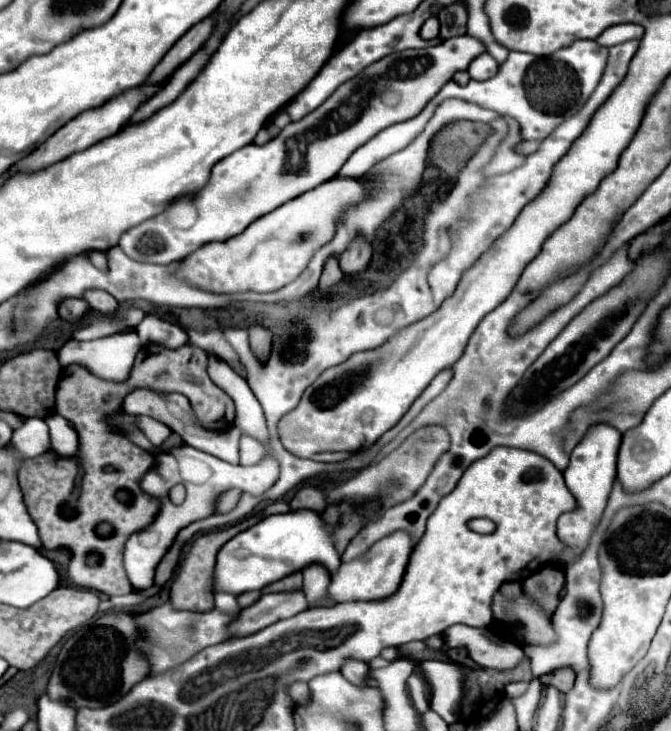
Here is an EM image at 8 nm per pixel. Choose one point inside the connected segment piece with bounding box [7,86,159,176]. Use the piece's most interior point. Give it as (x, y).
(92, 126)

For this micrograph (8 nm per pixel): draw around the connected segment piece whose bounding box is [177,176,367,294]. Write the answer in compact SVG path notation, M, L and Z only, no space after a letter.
M337 176L335 180L327 180L307 194L285 202L279 210L255 220L237 238L229 238L227 242L209 242L207 246L195 250L181 260L177 276L215 294L279 290L293 282L305 270L315 250L335 236L335 220L343 214L343 210L361 202L365 196L367 190L363 190L361 178Z

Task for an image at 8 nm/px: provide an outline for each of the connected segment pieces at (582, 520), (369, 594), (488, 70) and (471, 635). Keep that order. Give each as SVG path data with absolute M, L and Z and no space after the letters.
M597 424L597 426L591 426L587 436L571 452L571 466L567 466L563 476L565 476L567 488L571 490L571 494L577 500L577 508L573 512L561 514L557 520L559 540L567 548L571 548L571 550L563 550L563 556L567 562L577 560L583 554L583 550L587 550L591 534L595 532L595 528L603 516L607 498L609 498L613 482L615 482L615 462L617 462L619 442L621 442L621 434L613 426Z
M395 532L387 538L381 538L379 542L375 542L371 546L371 550L367 550L367 554L363 554L363 558L355 558L351 562L343 562L337 570L337 574L331 578L331 586L329 586L329 594L331 594L331 602L339 604L339 602L357 602L357 600L379 600L379 598L387 598L391 594L397 592L409 556L413 552L413 542L411 542L411 534L403 534L403 532Z
M481 54L479 58L475 58L471 64L469 64L469 74L473 80L487 80L491 76L495 76L499 70L499 62L495 58L491 58L489 54Z
M451 626L445 634L445 644L449 648L465 648L475 664L491 670L511 670L521 664L523 650L511 642L497 642L487 628L471 626Z

